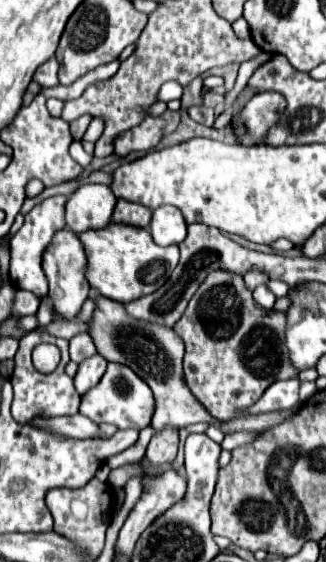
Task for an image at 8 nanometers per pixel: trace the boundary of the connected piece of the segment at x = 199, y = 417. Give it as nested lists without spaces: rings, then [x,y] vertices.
[[[94,294],[94,302],[96,302],[96,310],[92,314],[92,320],[88,322],[88,334],[92,336],[94,346],[100,356],[104,356],[108,362],[126,364],[152,388],[154,398],[156,398],[156,412],[152,416],[152,426],[156,432],[160,432],[160,428],[166,424],[174,428],[182,428],[194,422],[204,422],[220,430],[266,430],[268,428],[264,414],[240,416],[230,422],[220,422],[212,418],[210,412],[194,398],[194,394],[186,386],[184,372],[182,372],[184,342],[172,328],[136,320],[128,316],[124,304],[98,296],[98,294]]]

